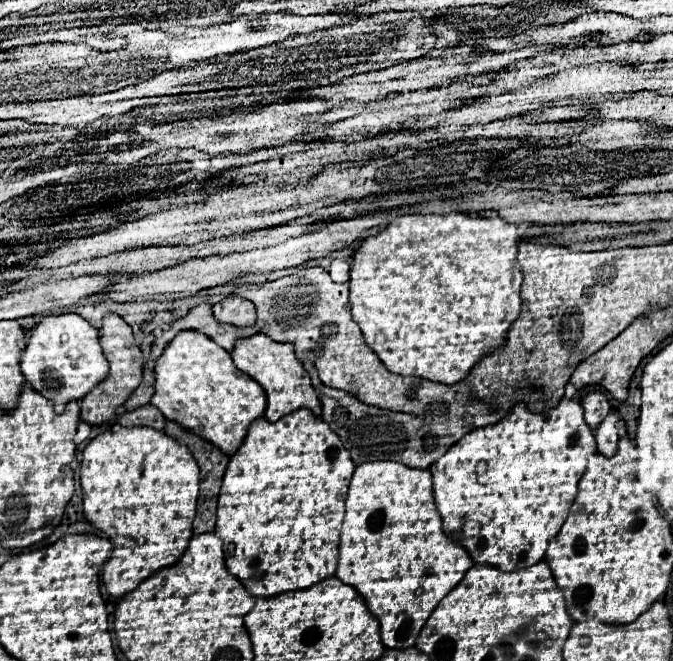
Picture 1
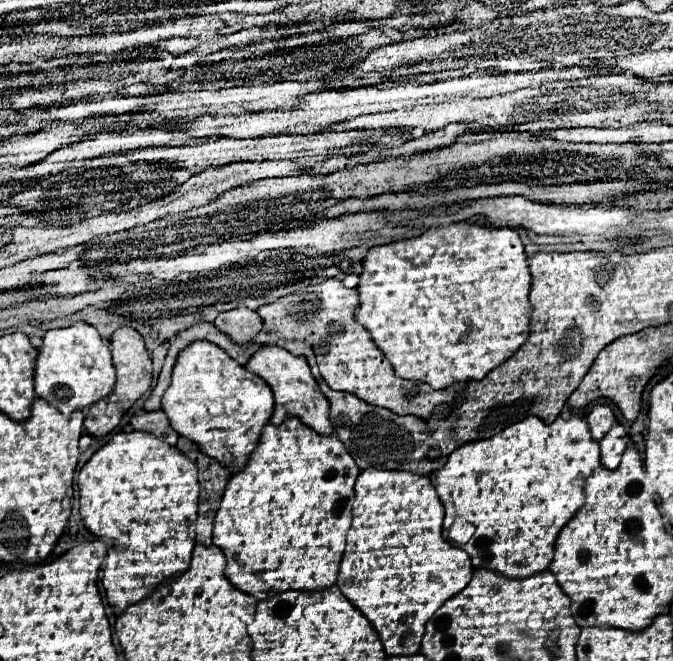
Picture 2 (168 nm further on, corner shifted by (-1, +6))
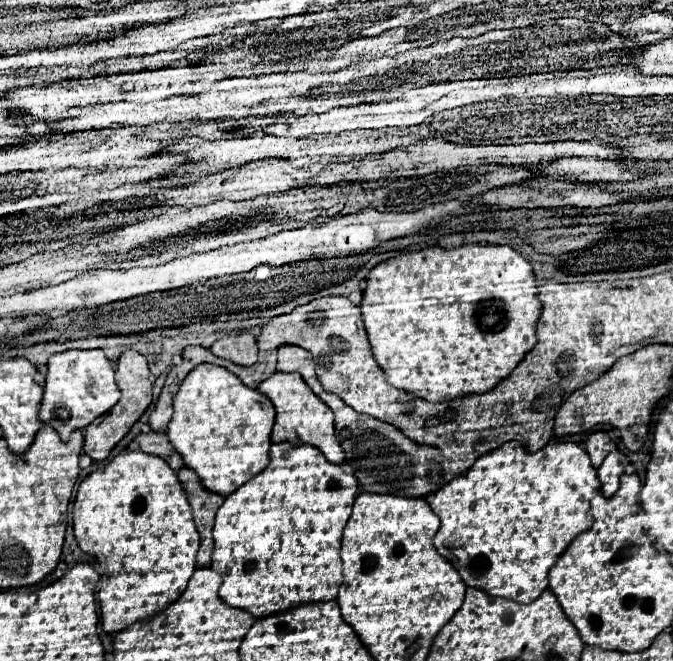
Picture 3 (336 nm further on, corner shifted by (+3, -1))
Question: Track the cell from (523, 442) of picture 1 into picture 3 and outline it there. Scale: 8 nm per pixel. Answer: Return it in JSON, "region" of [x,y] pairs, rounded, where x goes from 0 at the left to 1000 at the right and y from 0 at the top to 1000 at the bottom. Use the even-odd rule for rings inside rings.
{"region":[[[753,669],[747,672],[744,678],[715,690],[703,708],[688,717],[688,720],[679,720],[676,726],[670,726],[664,735],[658,735],[646,753],[643,753],[643,775],[655,784],[655,799],[652,805],[646,808],[643,814],[643,823],[649,832],[661,829],[661,820],[667,829],[688,829],[694,832],[697,838],[697,856],[694,859],[682,859],[682,871],[688,874],[688,880],[700,890],[712,890],[718,896],[724,896],[727,902],[744,902],[744,905],[759,905],[771,914],[786,914],[789,908],[798,908],[798,902],[804,902],[804,896],[813,890],[813,868],[816,868],[816,859],[825,856],[828,844],[842,832],[842,826],[848,823],[848,817],[854,817],[854,811],[860,811],[860,805],[869,805],[872,799],[878,799],[878,778],[875,778],[875,759],[878,759],[878,750],[893,738],[890,732],[890,723],[887,723],[887,711],[878,705],[878,696],[869,684],[866,675],[854,672],[854,669],[819,669],[813,672],[807,681],[789,687],[783,684],[777,675],[768,675],[762,669]]]}

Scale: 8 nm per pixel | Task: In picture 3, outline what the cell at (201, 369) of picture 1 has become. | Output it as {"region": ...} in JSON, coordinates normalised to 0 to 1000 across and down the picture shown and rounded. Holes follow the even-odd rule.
{"region":[[[296,551],[269,581],[260,608],[257,608],[257,632],[248,648],[251,669],[269,687],[278,708],[290,711],[299,735],[311,744],[322,744],[328,750],[340,750],[361,729],[370,729],[376,720],[391,714],[400,702],[400,678],[403,678],[403,648],[409,638],[409,617],[397,599],[382,590],[367,587],[349,566],[328,554]]]}

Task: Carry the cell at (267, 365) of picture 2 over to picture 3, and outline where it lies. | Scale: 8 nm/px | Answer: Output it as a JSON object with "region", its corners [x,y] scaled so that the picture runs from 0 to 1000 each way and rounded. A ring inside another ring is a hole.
{"region":[[[409,563],[403,572],[385,581],[382,587],[388,596],[394,596],[409,620],[412,620],[412,635],[403,654],[403,666],[412,669],[429,669],[432,675],[447,675],[447,672],[462,672],[480,684],[486,699],[495,702],[510,702],[513,699],[513,684],[498,660],[495,648],[495,623],[456,587],[453,575],[444,572],[444,566],[421,566]]]}

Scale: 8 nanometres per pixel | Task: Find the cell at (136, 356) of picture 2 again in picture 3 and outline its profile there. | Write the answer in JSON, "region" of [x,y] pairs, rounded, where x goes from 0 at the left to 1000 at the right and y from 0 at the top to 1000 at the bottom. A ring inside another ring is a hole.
{"region":[[[189,526],[177,548],[174,548],[174,563],[171,563],[171,572],[174,572],[174,584],[180,590],[180,605],[171,617],[165,617],[165,623],[147,629],[147,635],[138,635],[129,651],[126,651],[126,687],[132,693],[138,693],[141,699],[153,699],[165,681],[177,672],[177,666],[198,648],[198,641],[212,629],[212,623],[221,617],[221,611],[227,608],[227,572],[224,572],[224,563],[221,563],[221,551],[218,551],[218,542],[207,533],[201,533],[198,526]]]}

